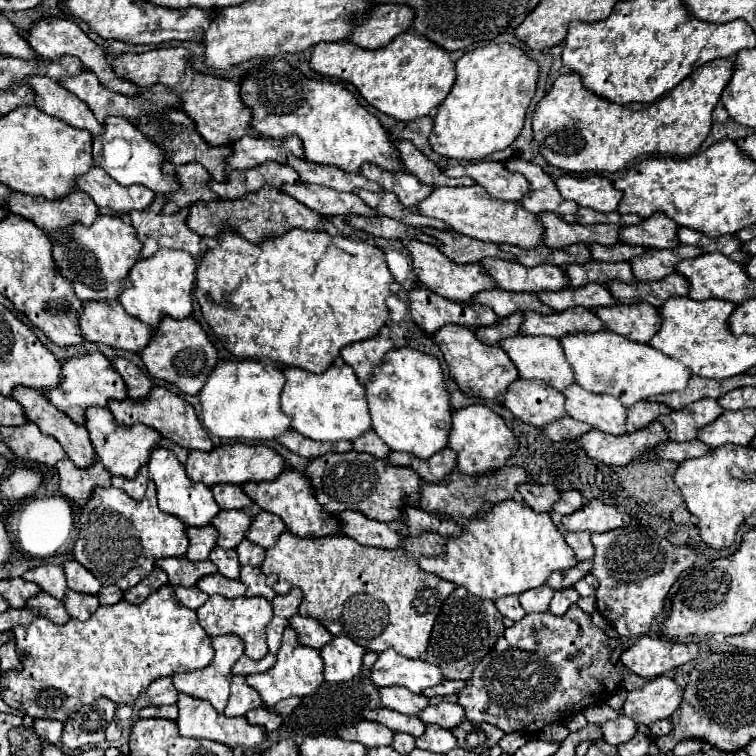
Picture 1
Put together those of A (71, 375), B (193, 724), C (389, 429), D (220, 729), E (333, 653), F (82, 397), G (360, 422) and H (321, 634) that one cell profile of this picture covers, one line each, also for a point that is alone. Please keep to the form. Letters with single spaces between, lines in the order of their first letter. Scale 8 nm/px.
A F
B D
C
E
G
H

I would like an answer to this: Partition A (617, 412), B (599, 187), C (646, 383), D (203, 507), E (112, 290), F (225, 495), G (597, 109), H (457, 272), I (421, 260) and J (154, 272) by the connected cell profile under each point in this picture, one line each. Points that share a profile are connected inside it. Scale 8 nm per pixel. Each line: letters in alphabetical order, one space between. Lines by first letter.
A
B
C
D
E
F
G
H I
J

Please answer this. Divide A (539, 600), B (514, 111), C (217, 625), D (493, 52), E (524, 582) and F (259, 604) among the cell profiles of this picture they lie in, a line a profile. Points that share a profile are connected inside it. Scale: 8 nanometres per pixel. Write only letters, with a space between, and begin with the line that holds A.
A
B D
C F
E

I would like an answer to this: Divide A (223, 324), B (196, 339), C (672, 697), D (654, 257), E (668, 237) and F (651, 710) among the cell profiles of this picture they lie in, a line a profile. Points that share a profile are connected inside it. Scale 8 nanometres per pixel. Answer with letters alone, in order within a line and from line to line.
A
B
C F
D
E

